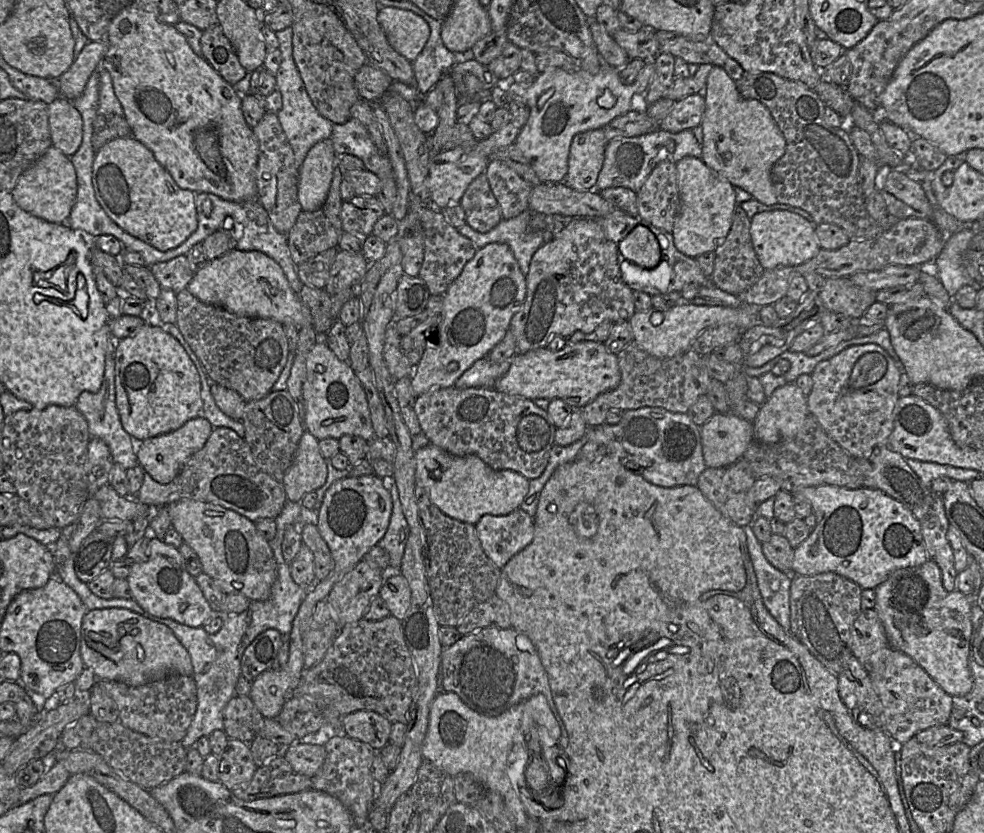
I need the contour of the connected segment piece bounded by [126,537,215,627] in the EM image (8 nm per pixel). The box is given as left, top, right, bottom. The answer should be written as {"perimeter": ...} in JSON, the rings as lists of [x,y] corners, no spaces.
{"perimeter":[[[156,537],[150,539],[148,559],[131,564],[126,580],[132,599],[153,616],[172,619],[190,627],[201,627],[215,614],[195,578],[186,571],[179,550]]]}

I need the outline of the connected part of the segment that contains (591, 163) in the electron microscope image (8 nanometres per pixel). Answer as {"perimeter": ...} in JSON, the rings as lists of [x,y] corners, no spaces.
{"perimeter":[[[603,128],[576,134],[570,145],[564,184],[580,192],[594,190],[608,142]]]}

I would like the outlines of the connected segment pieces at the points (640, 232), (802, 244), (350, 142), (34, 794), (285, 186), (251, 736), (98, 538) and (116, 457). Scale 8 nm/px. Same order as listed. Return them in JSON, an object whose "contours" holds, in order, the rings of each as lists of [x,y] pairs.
{"contours":[[[[643,225],[635,226],[619,243],[618,249],[626,260],[644,269],[653,269],[662,260],[655,234]]],[[[785,210],[764,211],[751,218],[750,235],[756,255],[765,270],[797,266],[815,257],[821,247],[816,239],[815,224],[801,215]]],[[[350,118],[344,124],[333,123],[329,139],[338,156],[350,154],[360,158],[365,169],[376,174],[380,180],[394,177],[387,154],[379,151],[368,130],[357,119]]],[[[49,761],[48,768],[41,779],[33,786],[21,789],[17,805],[25,804],[42,795],[55,795],[70,776],[64,764]]],[[[266,112],[252,130],[258,141],[257,199],[267,211],[275,229],[287,235],[302,212],[298,200],[299,170],[295,167],[294,153],[283,132],[277,113]]],[[[233,696],[224,712],[224,731],[230,739],[238,739],[250,745],[258,736],[264,717],[249,696]]],[[[94,530],[83,541],[74,560],[75,573],[82,582],[87,584],[109,569],[114,539]]],[[[111,335],[106,351],[105,372],[101,388],[97,393],[83,391],[77,400],[76,408],[87,420],[91,437],[102,439],[108,445],[114,463],[120,464],[128,470],[141,464],[139,464],[137,457],[136,441],[123,428],[116,405],[115,353],[116,340]]]]}

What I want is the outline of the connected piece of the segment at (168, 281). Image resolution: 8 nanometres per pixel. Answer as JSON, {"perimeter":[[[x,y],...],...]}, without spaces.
{"perimeter":[[[185,255],[167,262],[159,262],[149,268],[161,288],[172,290],[175,293],[184,290],[194,276]]]}

